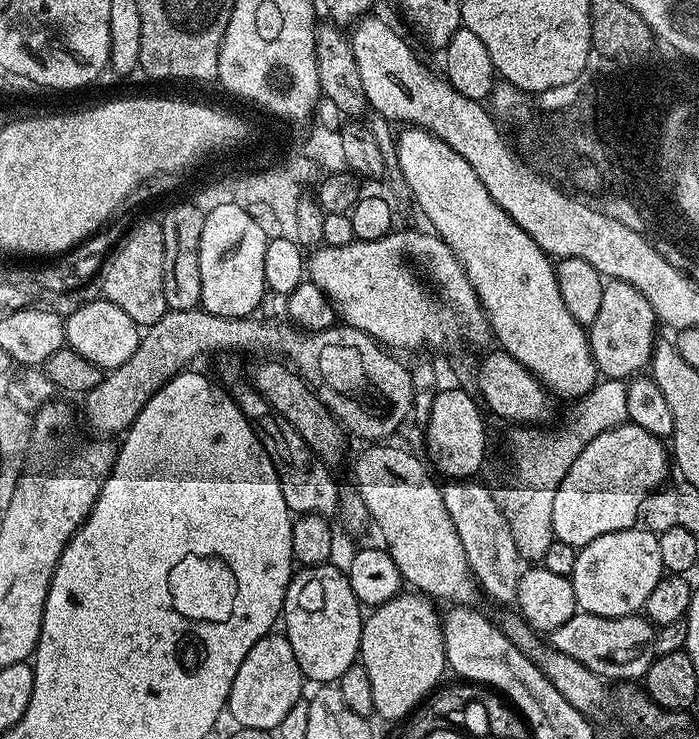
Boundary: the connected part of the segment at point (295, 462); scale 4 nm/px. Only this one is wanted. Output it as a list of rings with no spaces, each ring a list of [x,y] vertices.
[[[248,390],[244,397],[241,395],[238,403],[249,418],[268,415],[261,424],[258,424],[258,428],[262,433],[264,449],[268,451],[274,462],[274,470],[282,486],[282,498],[286,498],[289,512],[306,516],[331,517],[331,512],[341,507],[340,493],[342,491],[341,485],[336,485],[336,480],[332,477],[333,469],[320,457],[314,455],[311,446],[301,438],[298,430],[294,430],[294,426],[290,426],[290,422],[280,419],[275,414],[269,414],[268,405],[254,390]]]

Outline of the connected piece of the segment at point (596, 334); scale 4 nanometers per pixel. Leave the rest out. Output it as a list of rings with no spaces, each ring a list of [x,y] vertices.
[[[608,280],[602,290],[602,307],[594,317],[594,322],[587,325],[588,345],[592,348],[592,357],[596,363],[597,373],[614,380],[624,380],[643,373],[651,365],[652,350],[658,343],[656,337],[658,321],[650,302],[637,288],[621,280]]]

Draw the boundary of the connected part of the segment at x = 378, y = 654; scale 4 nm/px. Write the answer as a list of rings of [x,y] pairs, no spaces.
[[[401,594],[390,602],[377,604],[372,612],[363,617],[360,626],[359,663],[366,666],[370,674],[370,687],[374,693],[375,715],[384,720],[400,720],[411,717],[422,701],[441,683],[440,675],[446,672],[444,659],[444,625],[441,613],[436,613],[437,605],[423,594]]]

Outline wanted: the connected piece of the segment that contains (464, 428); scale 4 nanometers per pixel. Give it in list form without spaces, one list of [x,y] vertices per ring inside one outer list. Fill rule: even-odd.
[[[453,386],[435,393],[432,412],[426,421],[426,451],[432,455],[431,463],[440,470],[444,478],[453,481],[467,481],[484,464],[484,416],[477,397],[471,391]],[[476,400],[477,404],[476,405]],[[480,408],[481,412],[480,413]]]

